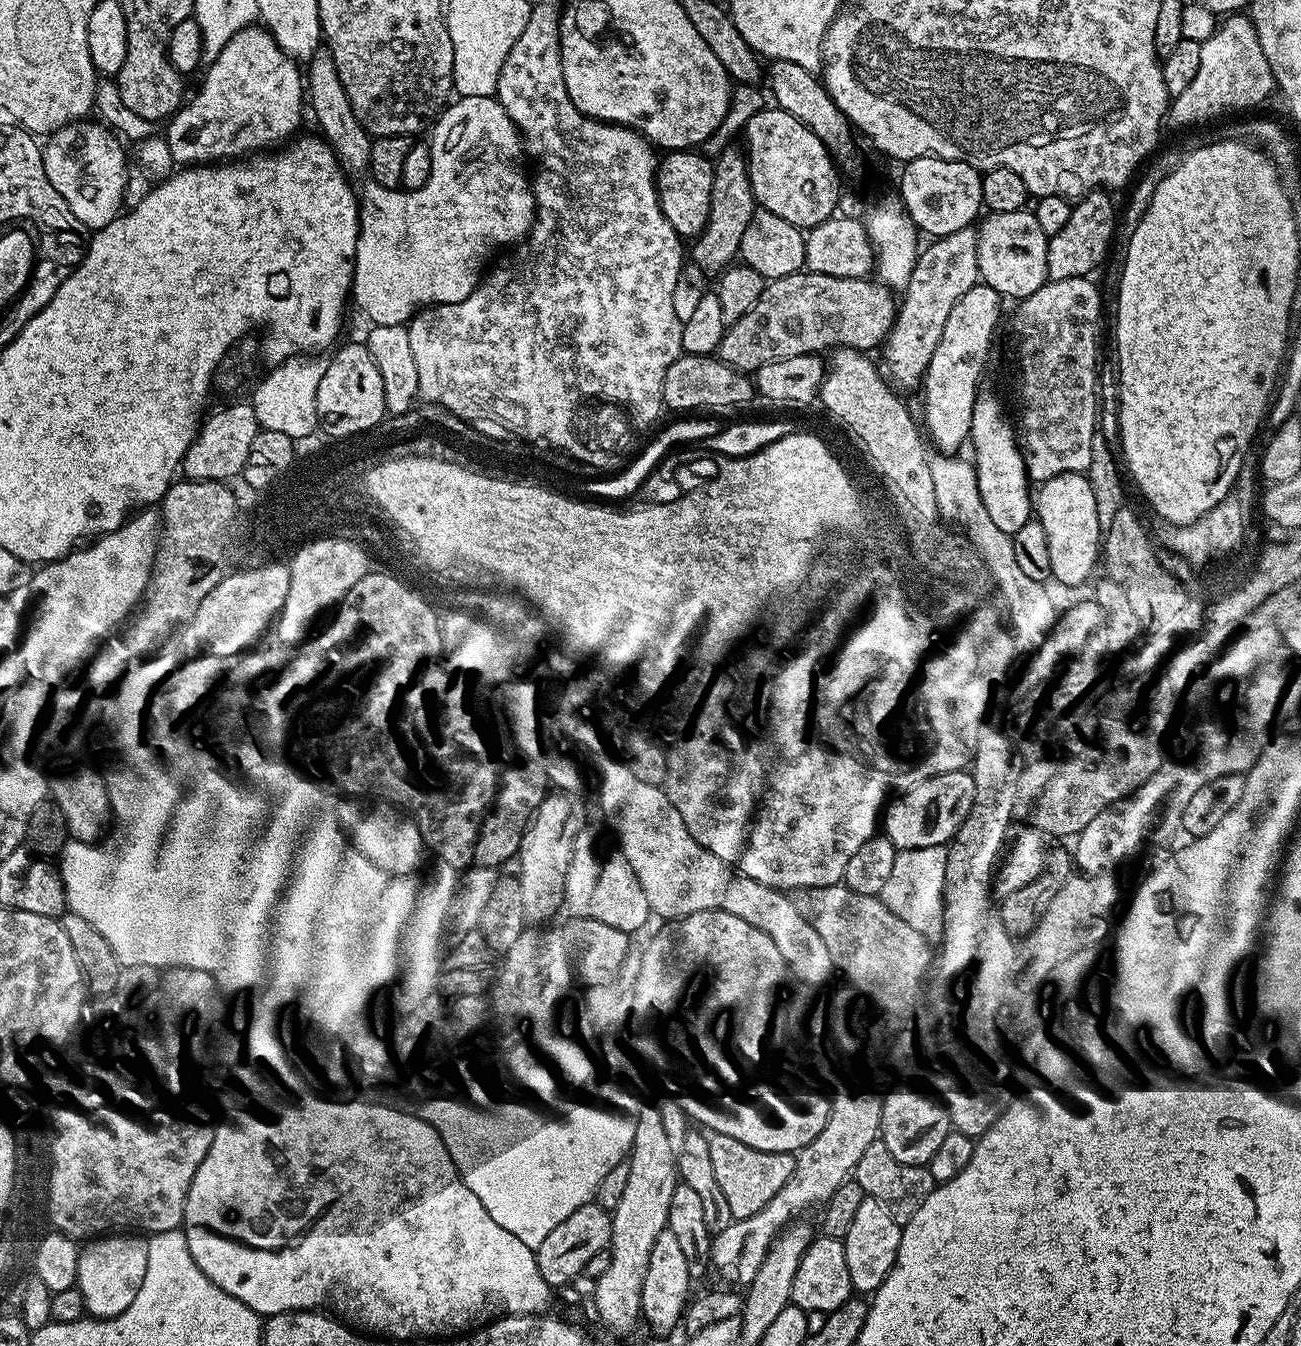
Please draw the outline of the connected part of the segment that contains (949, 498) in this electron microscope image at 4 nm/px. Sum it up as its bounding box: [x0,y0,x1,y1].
[928,452,1058,651]

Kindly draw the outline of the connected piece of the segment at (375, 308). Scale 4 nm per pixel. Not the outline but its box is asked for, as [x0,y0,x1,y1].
[350,96,536,325]

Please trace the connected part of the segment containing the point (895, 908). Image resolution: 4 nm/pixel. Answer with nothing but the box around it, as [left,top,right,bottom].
[884,846,951,940]

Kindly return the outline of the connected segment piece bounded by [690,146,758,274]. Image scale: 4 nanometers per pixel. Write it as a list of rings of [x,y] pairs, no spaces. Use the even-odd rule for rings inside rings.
[[[739,147],[737,148],[724,148],[714,160],[708,220],[704,223],[704,231],[691,241],[692,248],[690,244],[690,258],[692,254],[693,262],[713,274],[723,272],[737,259],[742,234],[750,224],[752,215],[758,211],[748,177],[748,158]]]

